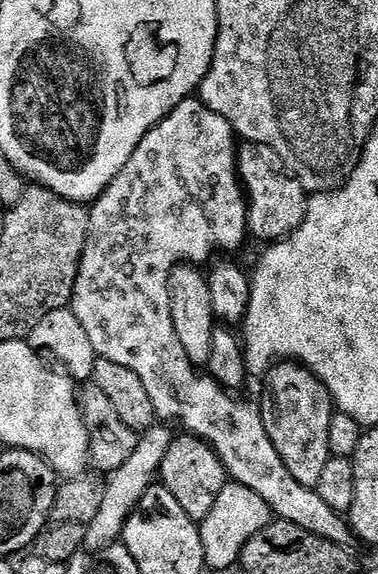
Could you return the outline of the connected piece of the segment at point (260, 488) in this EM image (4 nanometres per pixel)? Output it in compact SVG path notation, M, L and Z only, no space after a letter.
M198 100L174 107L159 124L146 132L130 160L126 160L122 172L118 172L116 179L91 203L88 235L70 309L78 324L82 324L97 359L121 366L142 380L142 388L146 388L146 396L150 396L152 412L157 419L168 424L181 422L191 437L209 443L220 457L225 475L260 496L277 519L298 524L298 528L306 528L306 532L314 532L314 536L344 544L350 538L347 521L332 510L330 504L323 502L315 489L298 484L298 480L290 476L286 464L282 464L282 456L278 456L274 444L270 444L270 436L266 436L264 421L255 405L235 402L231 398L233 395L219 383L203 382L196 375L199 374L197 367L186 356L172 323L168 275L181 264L207 263L213 256L223 255L220 254L223 250L236 250L244 238L249 237L248 207L238 177L238 145L235 141L232 125L212 110L205 109Z

